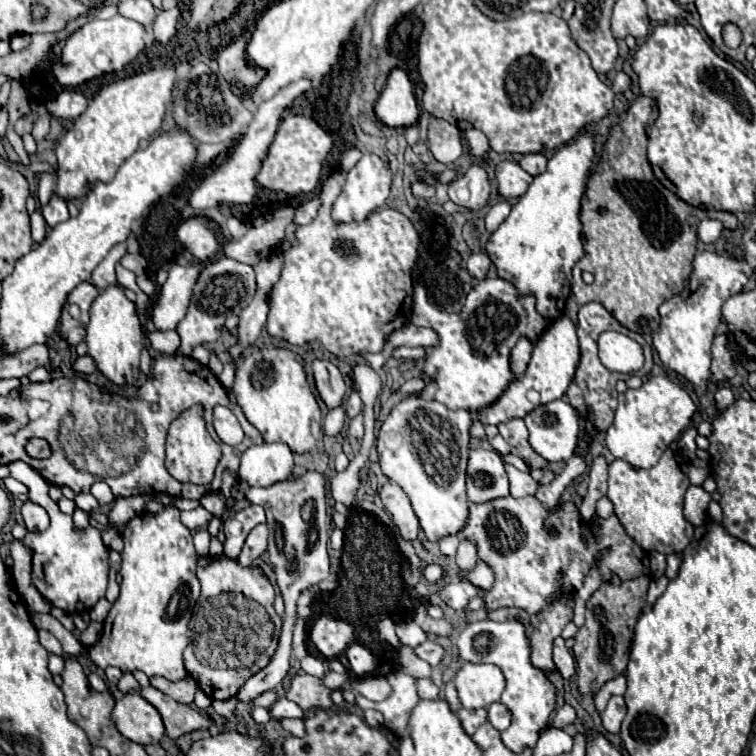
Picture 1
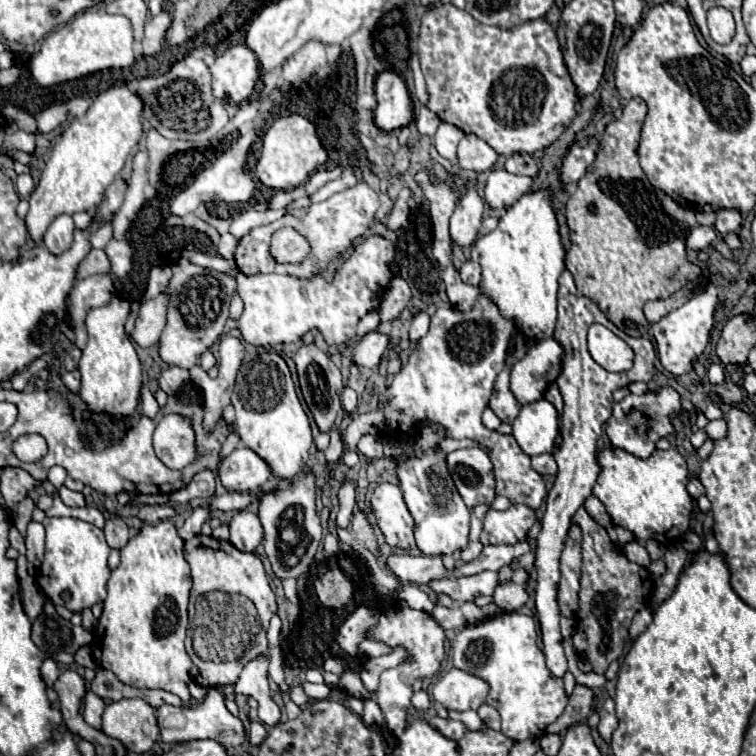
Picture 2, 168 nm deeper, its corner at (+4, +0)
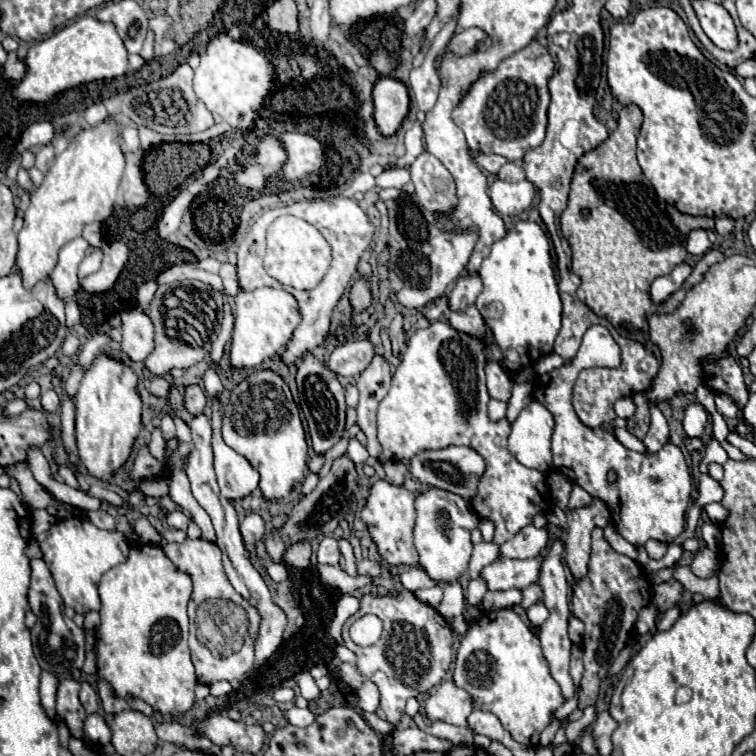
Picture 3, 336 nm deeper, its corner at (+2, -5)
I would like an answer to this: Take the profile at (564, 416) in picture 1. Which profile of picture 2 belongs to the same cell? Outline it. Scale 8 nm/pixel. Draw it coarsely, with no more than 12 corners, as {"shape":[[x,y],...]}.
{"shape":[[546,399],[522,405],[512,429],[526,455],[552,453],[558,413]]}

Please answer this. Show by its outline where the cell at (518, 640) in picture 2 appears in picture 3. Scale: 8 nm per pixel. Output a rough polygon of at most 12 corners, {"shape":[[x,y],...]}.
{"shape":[[508,608],[462,636],[454,682],[530,748],[566,702]]}

